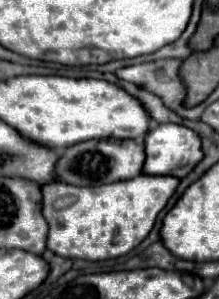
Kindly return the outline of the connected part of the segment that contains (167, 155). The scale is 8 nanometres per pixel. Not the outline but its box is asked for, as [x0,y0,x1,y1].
[144,124,202,178]

